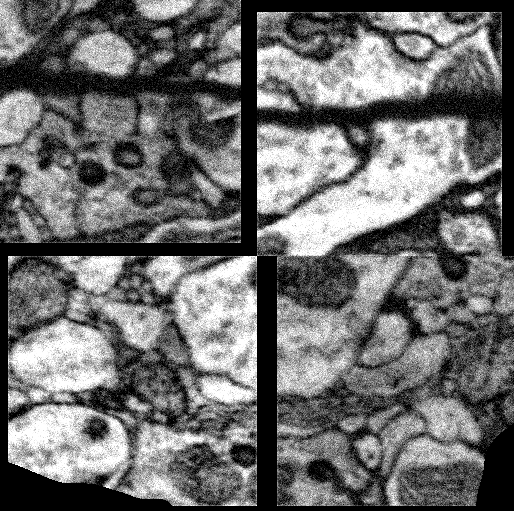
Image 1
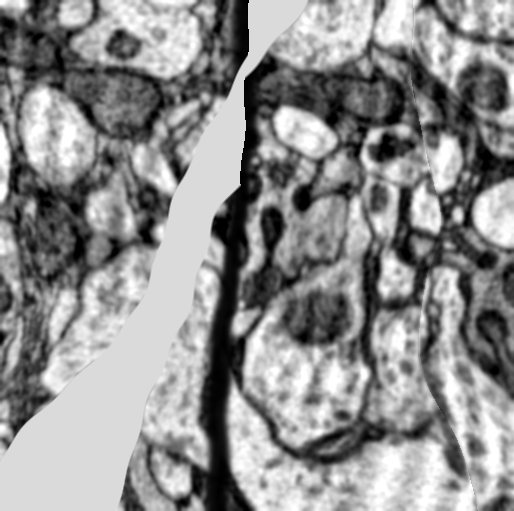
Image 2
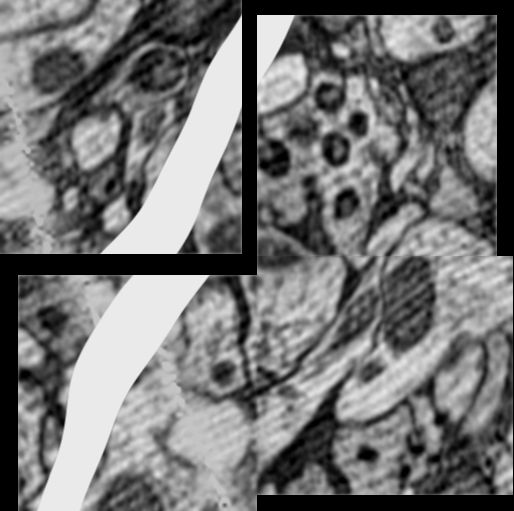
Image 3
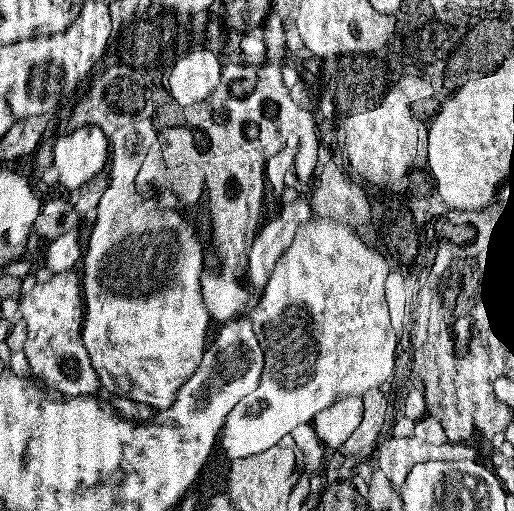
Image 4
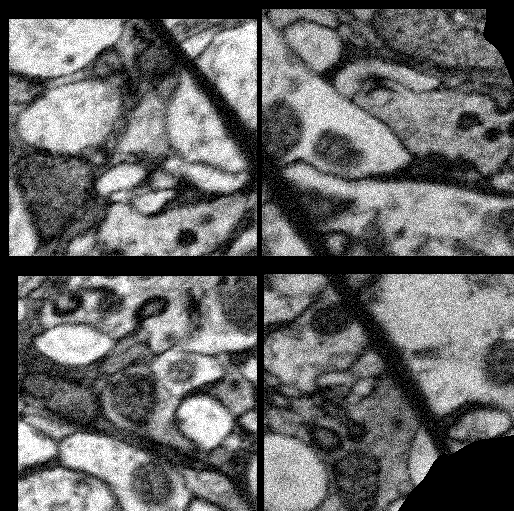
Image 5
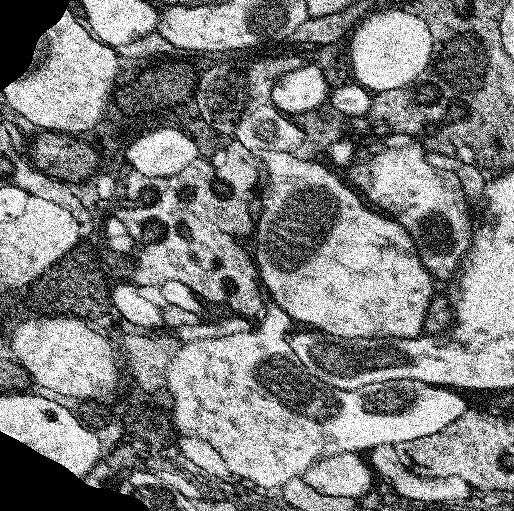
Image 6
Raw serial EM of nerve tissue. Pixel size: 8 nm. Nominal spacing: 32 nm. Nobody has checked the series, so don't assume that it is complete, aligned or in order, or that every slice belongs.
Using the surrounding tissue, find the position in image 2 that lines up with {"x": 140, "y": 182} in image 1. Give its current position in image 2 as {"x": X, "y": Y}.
{"x": 250, "y": 242}

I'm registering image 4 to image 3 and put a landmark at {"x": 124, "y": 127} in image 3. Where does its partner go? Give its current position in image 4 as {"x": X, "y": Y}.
{"x": 108, "y": 144}

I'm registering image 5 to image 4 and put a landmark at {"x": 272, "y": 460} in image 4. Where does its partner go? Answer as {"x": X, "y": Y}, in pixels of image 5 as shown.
{"x": 388, "y": 113}

